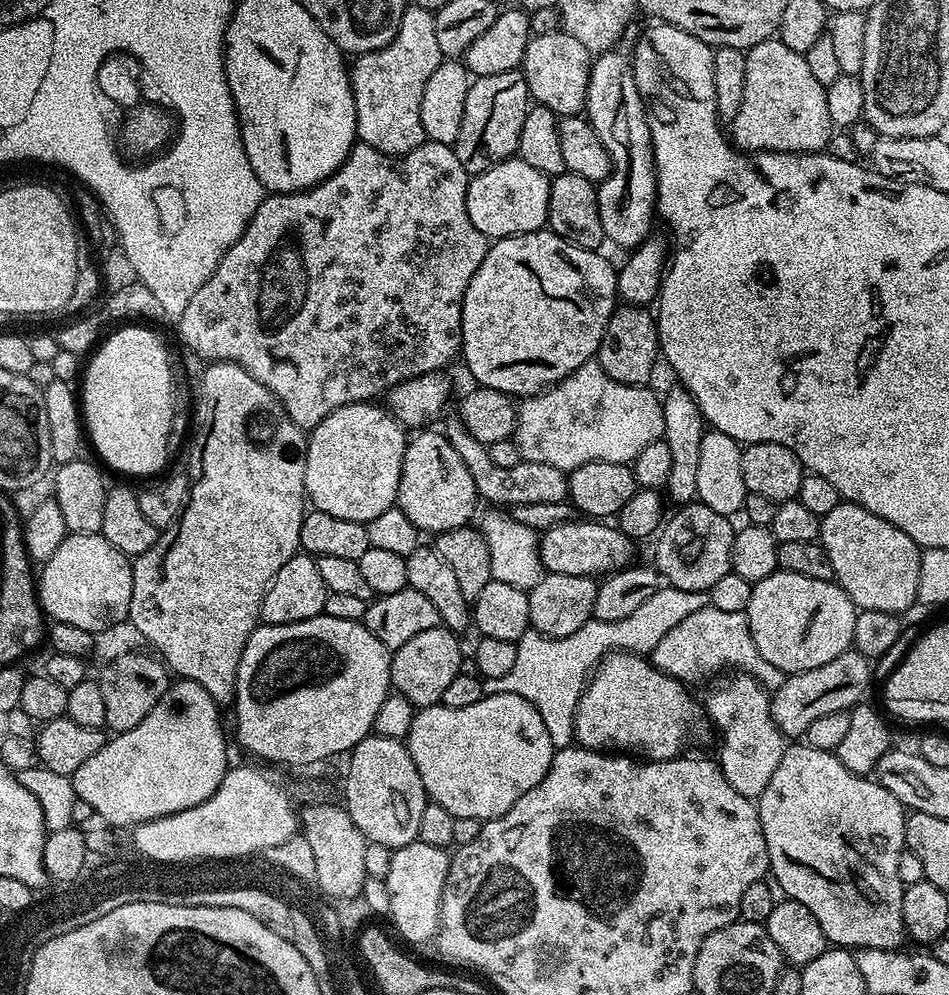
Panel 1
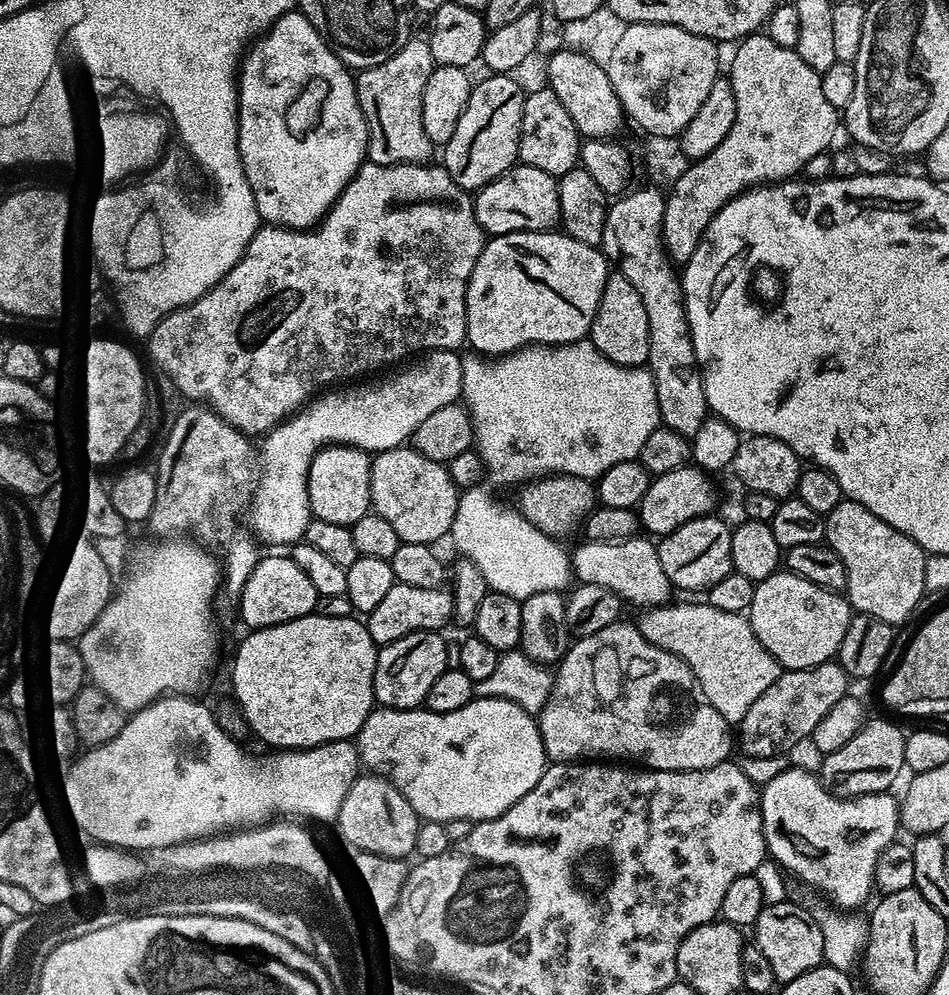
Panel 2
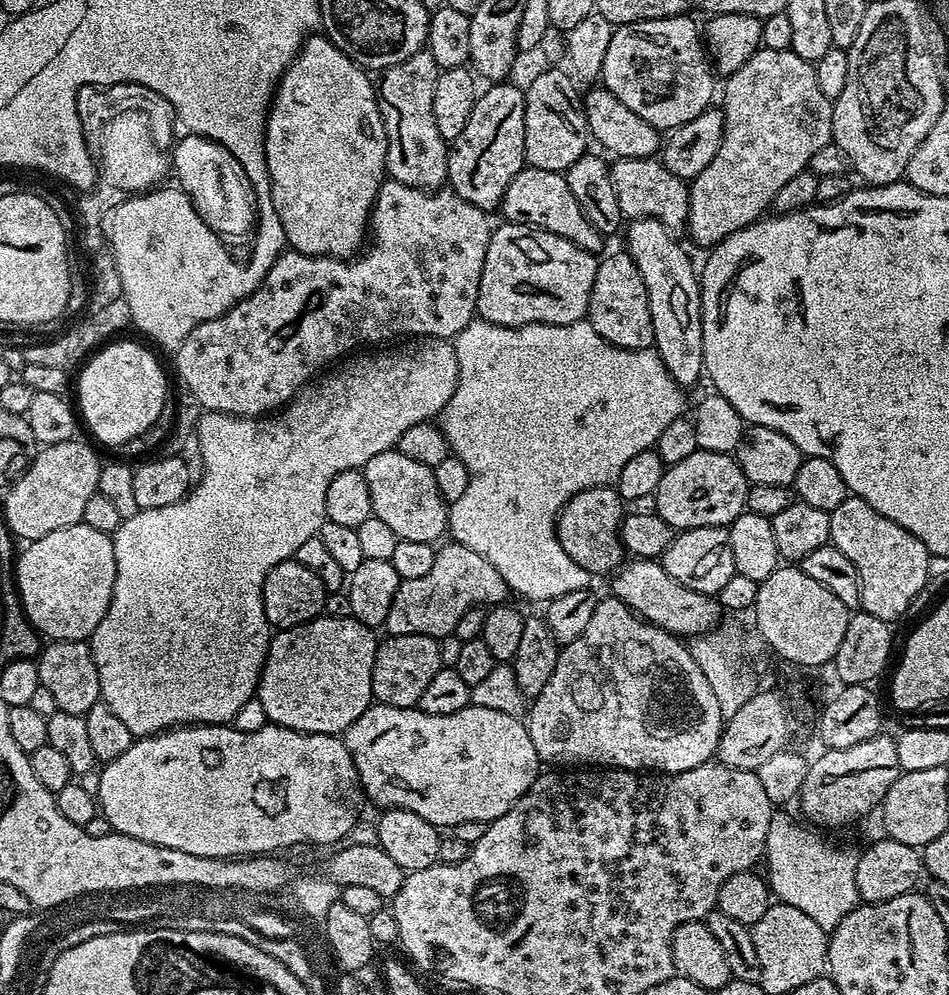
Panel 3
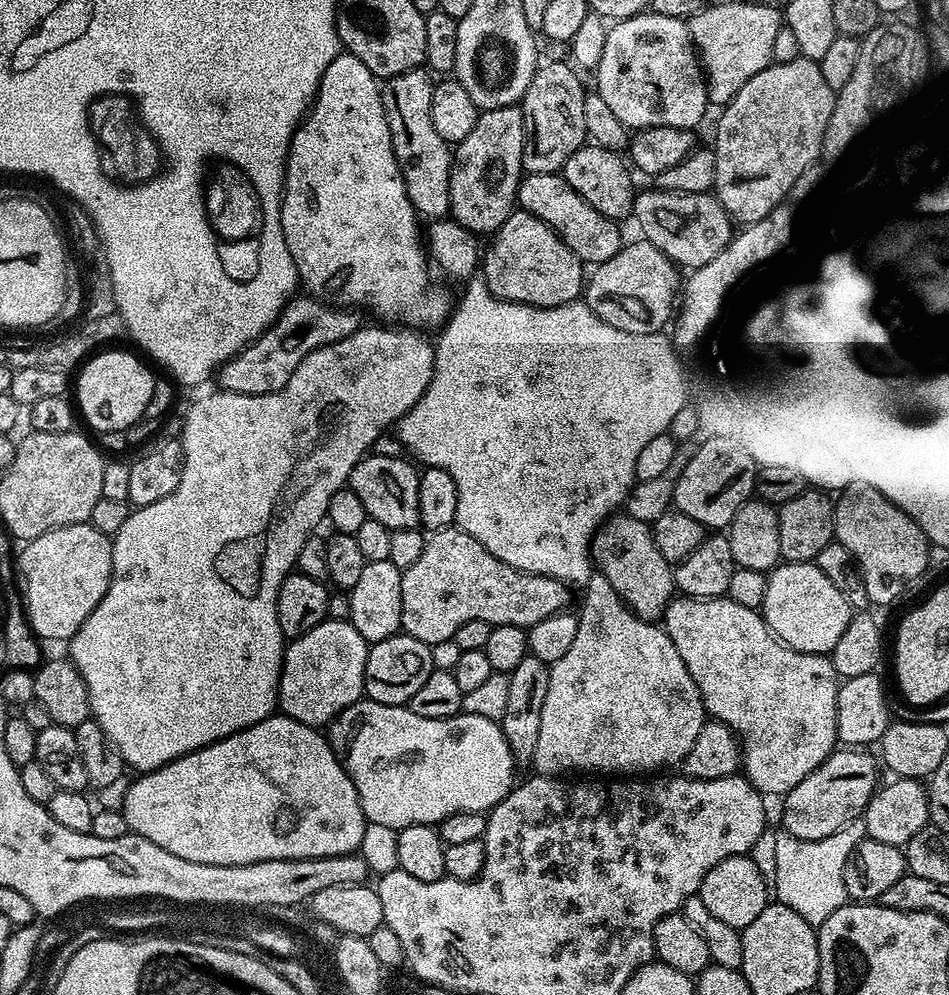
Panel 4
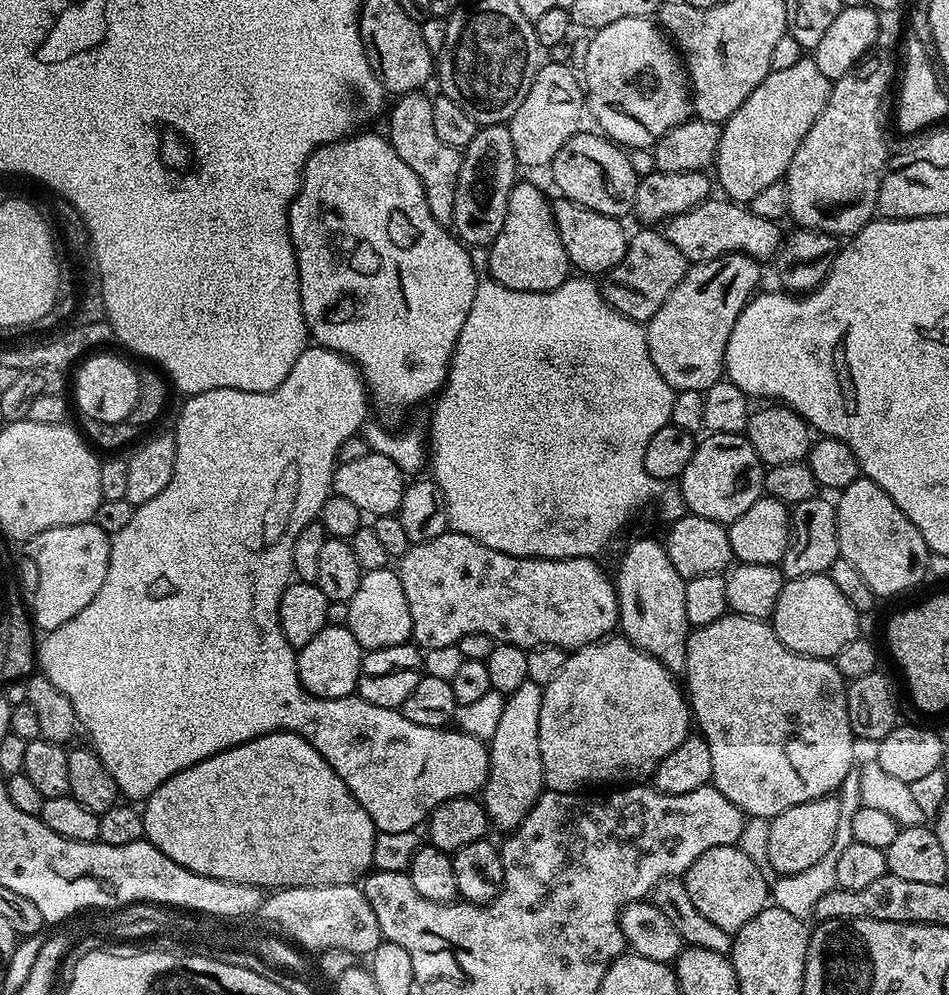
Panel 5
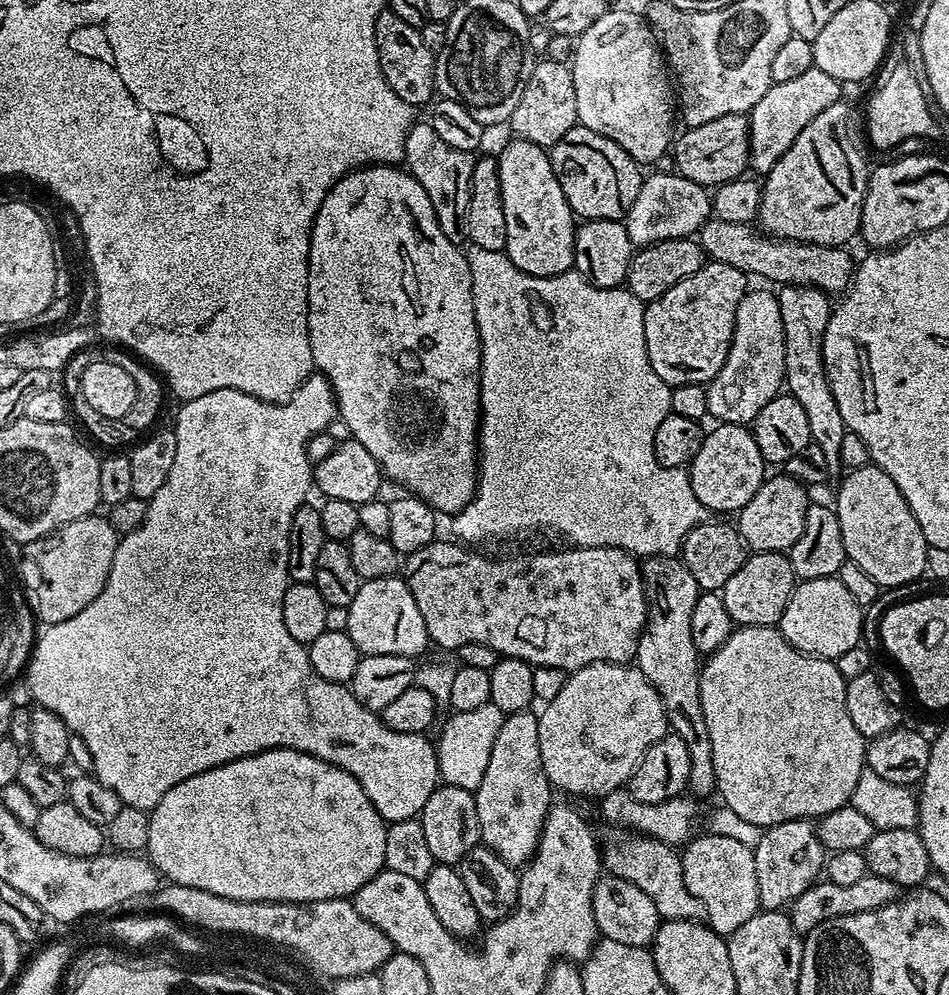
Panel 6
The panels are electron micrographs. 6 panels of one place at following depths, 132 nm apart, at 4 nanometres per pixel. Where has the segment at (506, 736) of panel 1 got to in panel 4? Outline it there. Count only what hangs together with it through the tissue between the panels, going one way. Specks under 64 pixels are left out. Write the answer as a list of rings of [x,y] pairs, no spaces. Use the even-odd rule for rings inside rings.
[[[361,698],[358,702],[354,702],[349,708],[336,715],[336,719],[327,725],[326,735],[329,744],[336,751],[336,757],[344,765],[350,782],[354,782],[354,790],[358,790],[362,814],[368,824],[377,823],[381,826],[399,830],[406,826],[418,826],[419,824],[436,826],[450,814],[462,814],[463,812],[487,813],[498,802],[502,802],[502,798],[508,796],[514,787],[514,781],[517,779],[516,767],[518,767],[518,761],[513,756],[499,723],[490,718],[478,718],[476,714],[466,714],[463,711],[450,718],[422,718],[420,715],[414,714],[414,710],[410,710],[402,704],[383,704],[382,702]]]

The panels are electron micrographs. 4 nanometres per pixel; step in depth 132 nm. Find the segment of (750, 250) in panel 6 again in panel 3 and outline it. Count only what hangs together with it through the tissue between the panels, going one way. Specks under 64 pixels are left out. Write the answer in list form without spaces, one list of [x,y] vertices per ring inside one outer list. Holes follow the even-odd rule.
[[[650,156],[616,158],[611,161],[610,167],[621,217],[629,221],[657,220],[669,230],[683,229],[687,225],[689,185],[670,174],[663,162]]]

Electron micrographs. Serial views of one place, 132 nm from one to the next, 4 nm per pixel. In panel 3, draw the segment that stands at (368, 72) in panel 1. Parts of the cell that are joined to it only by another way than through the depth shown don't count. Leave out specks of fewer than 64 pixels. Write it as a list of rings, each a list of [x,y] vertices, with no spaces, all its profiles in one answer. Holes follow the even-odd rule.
[[[421,50],[406,58],[406,62],[398,62],[379,73],[376,100],[380,103],[388,139],[386,172],[391,179],[406,186],[435,190],[445,187],[448,179],[450,144],[438,134],[434,123],[434,82],[438,82],[441,71],[431,54]]]

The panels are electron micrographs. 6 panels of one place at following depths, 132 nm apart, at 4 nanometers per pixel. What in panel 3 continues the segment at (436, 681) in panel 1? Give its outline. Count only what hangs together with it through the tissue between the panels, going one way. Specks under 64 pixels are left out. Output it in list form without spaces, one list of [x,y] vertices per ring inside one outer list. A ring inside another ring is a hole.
[[[422,634],[388,636],[377,647],[372,675],[372,694],[377,704],[415,708],[420,703],[426,685],[434,679],[434,674],[442,667],[437,637]]]

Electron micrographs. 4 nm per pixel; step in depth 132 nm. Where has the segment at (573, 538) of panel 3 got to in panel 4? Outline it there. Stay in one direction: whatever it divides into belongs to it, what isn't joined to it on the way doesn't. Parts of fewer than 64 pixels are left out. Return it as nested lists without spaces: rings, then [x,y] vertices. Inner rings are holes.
[[[613,514],[604,521],[592,537],[590,560],[614,586],[624,601],[624,607],[647,622],[656,622],[663,617],[664,607],[674,598],[674,568],[662,558],[654,546],[649,525],[627,514]]]

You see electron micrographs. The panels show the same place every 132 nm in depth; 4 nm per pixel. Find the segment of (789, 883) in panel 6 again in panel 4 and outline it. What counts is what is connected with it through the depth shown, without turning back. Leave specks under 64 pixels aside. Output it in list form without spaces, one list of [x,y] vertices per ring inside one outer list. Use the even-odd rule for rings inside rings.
[[[864,750],[833,751],[831,756],[824,759],[824,764],[818,766],[818,770],[798,782],[798,786],[794,786],[794,790],[790,790],[782,800],[783,831],[799,840],[821,840],[830,838],[830,834],[838,834],[838,830],[842,830],[842,826],[850,821],[861,819],[878,787],[877,757],[867,756],[866,753]]]

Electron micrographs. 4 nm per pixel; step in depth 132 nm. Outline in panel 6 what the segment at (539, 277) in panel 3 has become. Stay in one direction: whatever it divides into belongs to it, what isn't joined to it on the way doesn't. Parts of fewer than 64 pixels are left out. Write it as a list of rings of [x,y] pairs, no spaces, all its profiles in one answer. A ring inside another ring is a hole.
[[[519,138],[509,139],[509,144],[498,152],[498,178],[502,186],[502,210],[506,214],[506,246],[510,262],[526,274],[535,276],[557,276],[569,271],[576,258],[577,217],[558,186],[558,178],[552,169],[552,157],[542,146]]]

